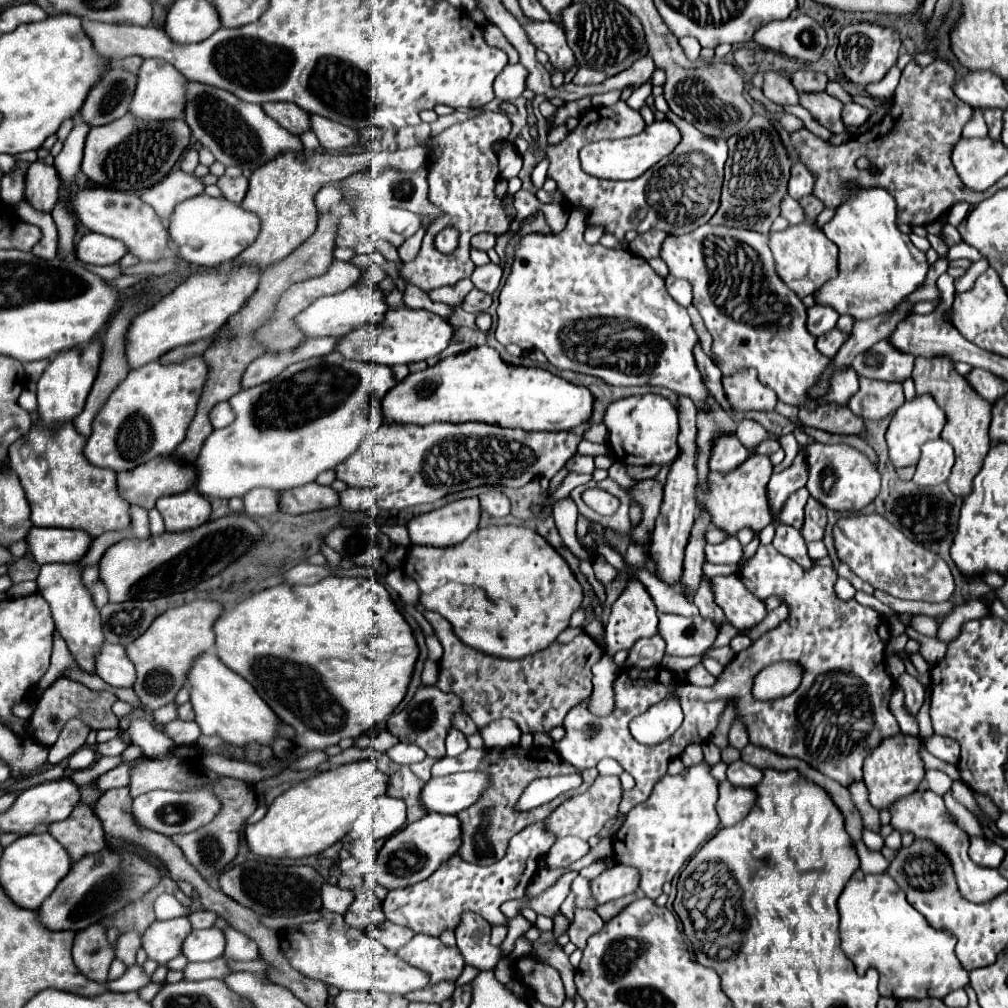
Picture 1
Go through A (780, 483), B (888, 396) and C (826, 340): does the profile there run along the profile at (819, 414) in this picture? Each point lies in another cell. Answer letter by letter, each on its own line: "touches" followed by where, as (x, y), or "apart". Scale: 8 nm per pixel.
A: apart
B: touches (855, 414)
C: apart

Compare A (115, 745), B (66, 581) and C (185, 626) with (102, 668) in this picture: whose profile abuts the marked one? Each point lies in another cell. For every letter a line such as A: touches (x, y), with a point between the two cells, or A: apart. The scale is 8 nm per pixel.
A: apart
B: touches (94, 656)
C: touches (133, 665)

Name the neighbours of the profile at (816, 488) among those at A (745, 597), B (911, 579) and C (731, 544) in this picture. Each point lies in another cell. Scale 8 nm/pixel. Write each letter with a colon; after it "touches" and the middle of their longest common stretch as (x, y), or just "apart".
A: apart
B: touches (852, 512)
C: apart

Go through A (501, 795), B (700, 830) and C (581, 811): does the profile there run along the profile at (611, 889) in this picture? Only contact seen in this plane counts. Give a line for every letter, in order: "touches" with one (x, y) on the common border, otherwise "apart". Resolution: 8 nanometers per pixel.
A: apart
B: touches (634, 867)
C: apart

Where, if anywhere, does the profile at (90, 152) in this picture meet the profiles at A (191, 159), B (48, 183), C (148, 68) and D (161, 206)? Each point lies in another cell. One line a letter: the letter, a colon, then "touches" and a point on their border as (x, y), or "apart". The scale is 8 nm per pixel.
A: touches (181, 155)
B: apart
C: touches (153, 119)
D: touches (158, 182)

